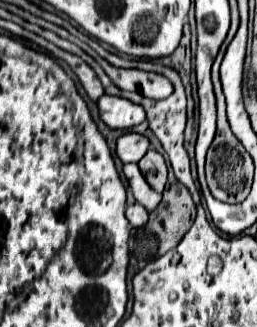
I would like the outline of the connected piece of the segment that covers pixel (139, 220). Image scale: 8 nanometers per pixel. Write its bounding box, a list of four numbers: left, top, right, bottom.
[126,204,148,228]

